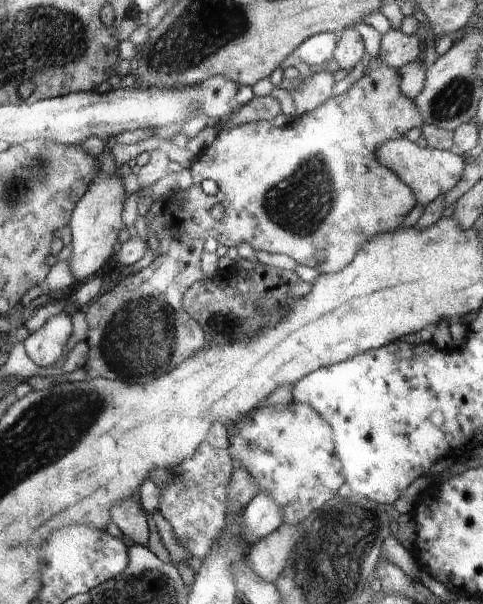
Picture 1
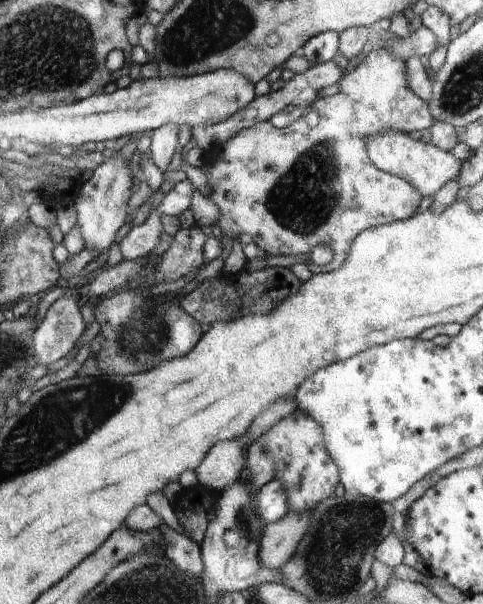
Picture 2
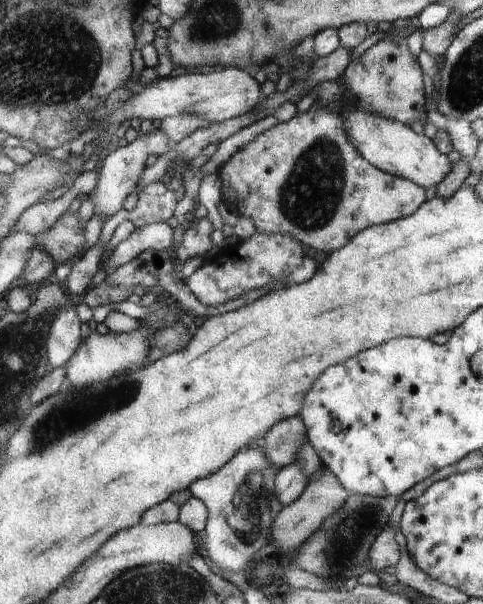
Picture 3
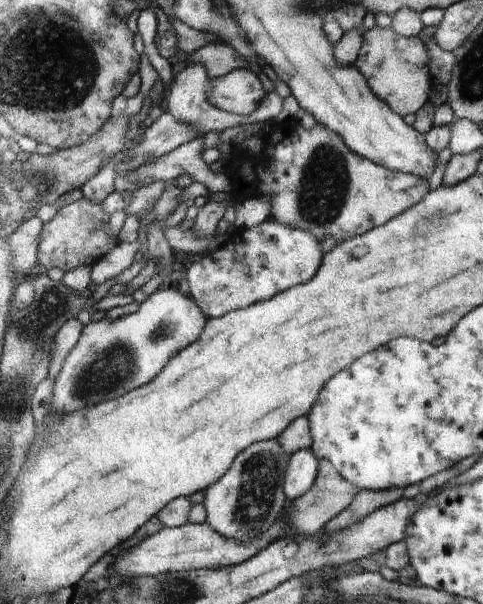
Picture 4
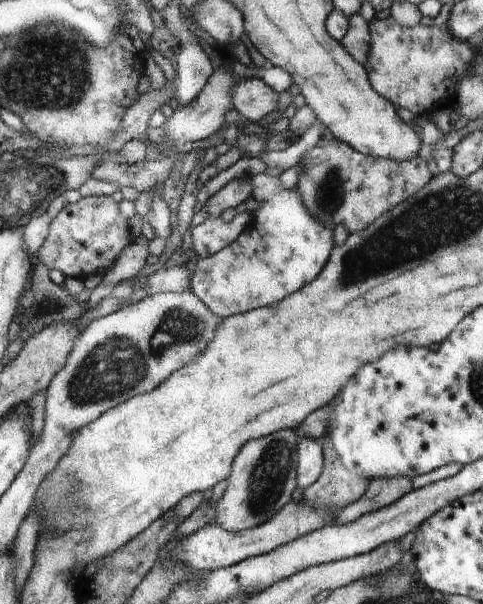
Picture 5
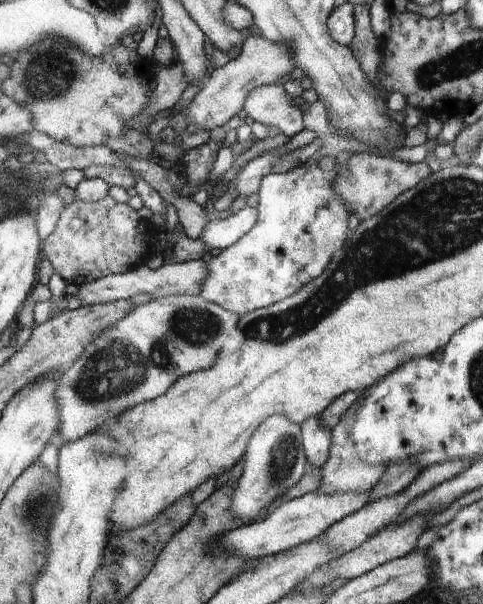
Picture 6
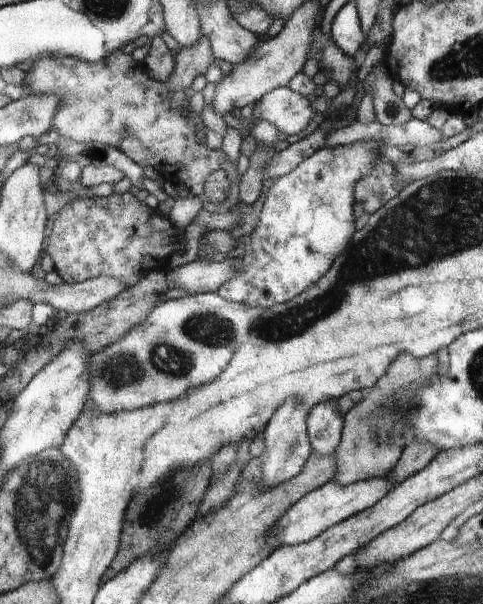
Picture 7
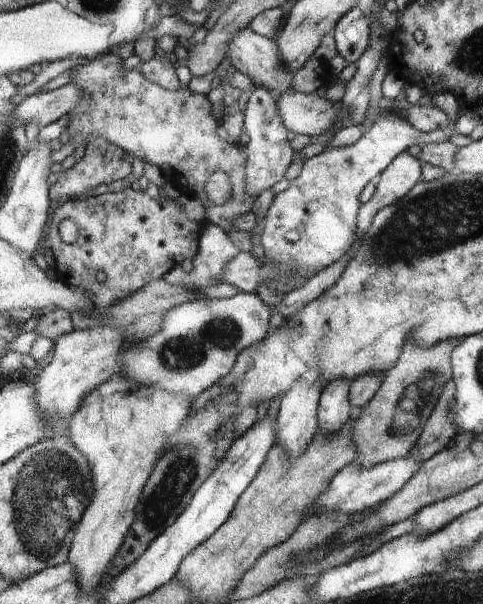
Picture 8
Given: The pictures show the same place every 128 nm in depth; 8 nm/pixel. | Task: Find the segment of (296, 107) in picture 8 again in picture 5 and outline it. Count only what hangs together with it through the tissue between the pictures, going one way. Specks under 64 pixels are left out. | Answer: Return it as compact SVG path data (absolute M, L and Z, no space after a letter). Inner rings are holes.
M241 79L232 90L232 109L249 123L258 122L276 110L279 97L262 80Z

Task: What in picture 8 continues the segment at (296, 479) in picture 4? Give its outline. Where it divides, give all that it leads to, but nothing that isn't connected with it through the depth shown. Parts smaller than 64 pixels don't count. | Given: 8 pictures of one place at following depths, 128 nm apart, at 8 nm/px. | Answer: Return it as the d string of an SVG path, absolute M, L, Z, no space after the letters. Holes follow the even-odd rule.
M340 378L323 389L318 419L319 430L322 432L336 434L346 426L346 422L354 418L354 411L348 402L350 384L348 378Z

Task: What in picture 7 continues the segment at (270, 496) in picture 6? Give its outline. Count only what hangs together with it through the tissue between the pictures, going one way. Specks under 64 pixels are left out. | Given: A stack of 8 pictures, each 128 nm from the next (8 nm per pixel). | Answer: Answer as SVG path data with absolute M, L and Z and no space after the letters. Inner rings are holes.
M284 402L284 410L276 414L268 422L268 430L264 430L264 451L260 456L263 463L263 477L260 486L262 488L274 488L291 481L303 472L307 462L311 458L310 436L307 434L308 410L304 410L302 402Z

